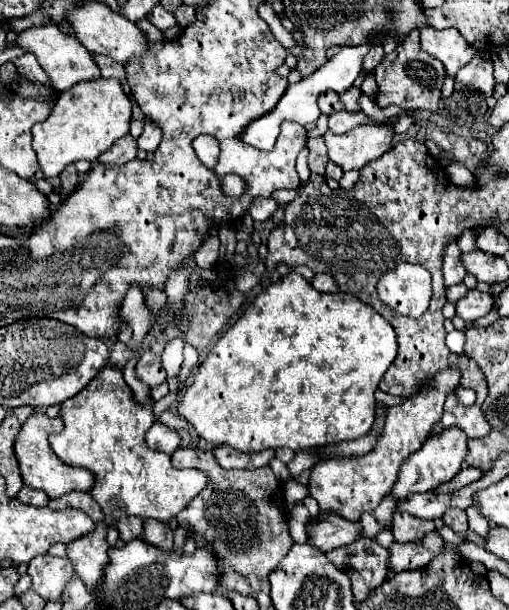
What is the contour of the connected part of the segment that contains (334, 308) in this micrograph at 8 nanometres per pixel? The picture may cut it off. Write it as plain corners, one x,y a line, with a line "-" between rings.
289,272
283,280
269,284
259,296
255,296
255,300
241,314
241,318
217,340
213,352
209,352
207,358
199,364
191,386
185,390
183,398
179,400
177,412
185,420
189,420
193,424
195,432
201,438
205,438
209,444
213,444
213,446
227,444
227,446
231,446
239,452
261,452
265,448
279,448
279,446
291,448
291,450
305,450
305,448
329,446
333,442
355,440
355,438
365,436
371,430
373,422
375,422
375,404
377,404
375,390
377,390
383,374
387,372
387,368
395,360
395,356
397,356
395,330
391,328
391,324
387,320
383,320
383,316
379,316
379,312
375,312
371,306
363,304
353,294
343,294
343,292
325,294
325,292
319,292
301,274

